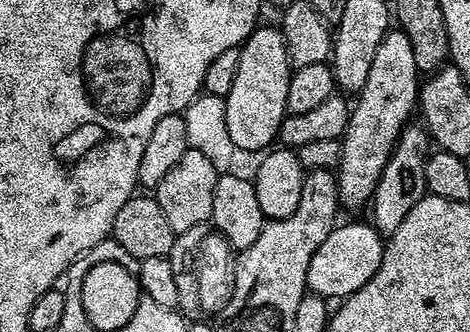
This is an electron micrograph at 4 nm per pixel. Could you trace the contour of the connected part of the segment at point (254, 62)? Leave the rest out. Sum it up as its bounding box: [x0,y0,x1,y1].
[224,28,294,151]

